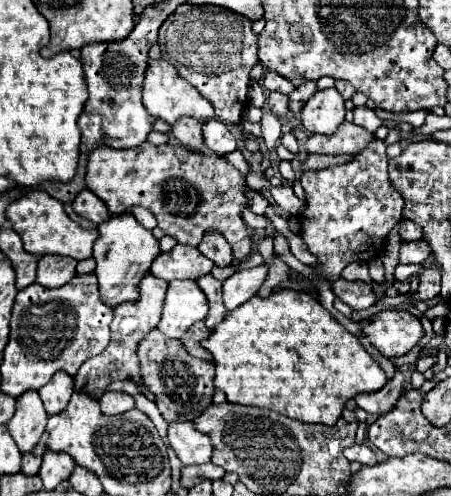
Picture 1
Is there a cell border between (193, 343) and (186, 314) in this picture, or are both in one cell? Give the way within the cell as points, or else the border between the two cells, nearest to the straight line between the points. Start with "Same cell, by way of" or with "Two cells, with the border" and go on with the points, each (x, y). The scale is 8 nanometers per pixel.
Two cells, with the border (181, 341), (181, 338), (185, 335), (185, 332), (187, 332), (187, 330), (191, 328), (191, 326), (194, 326), (197, 322), (205, 321)

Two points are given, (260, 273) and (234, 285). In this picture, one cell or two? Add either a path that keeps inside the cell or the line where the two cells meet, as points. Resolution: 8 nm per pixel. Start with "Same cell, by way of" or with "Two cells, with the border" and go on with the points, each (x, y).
Same cell, by way of (234, 283)

